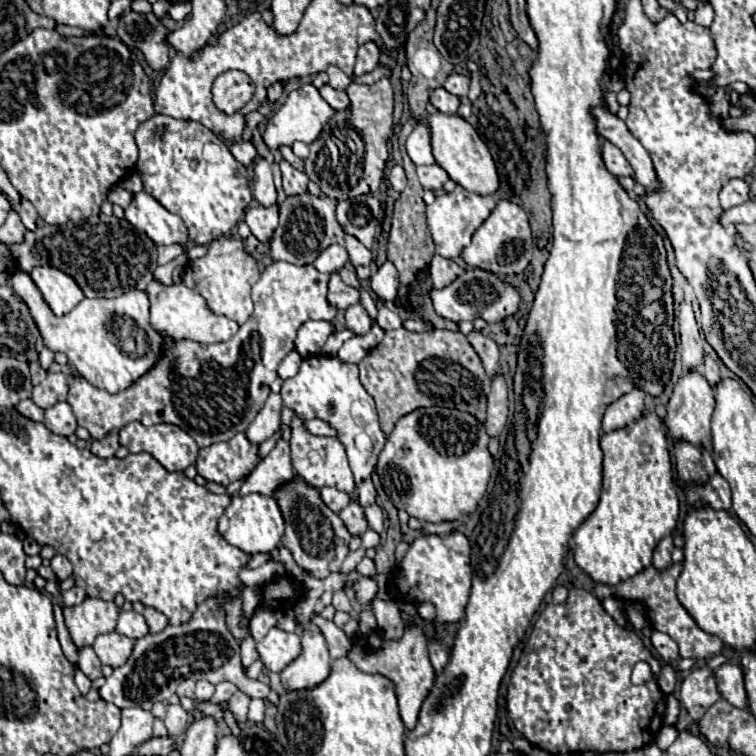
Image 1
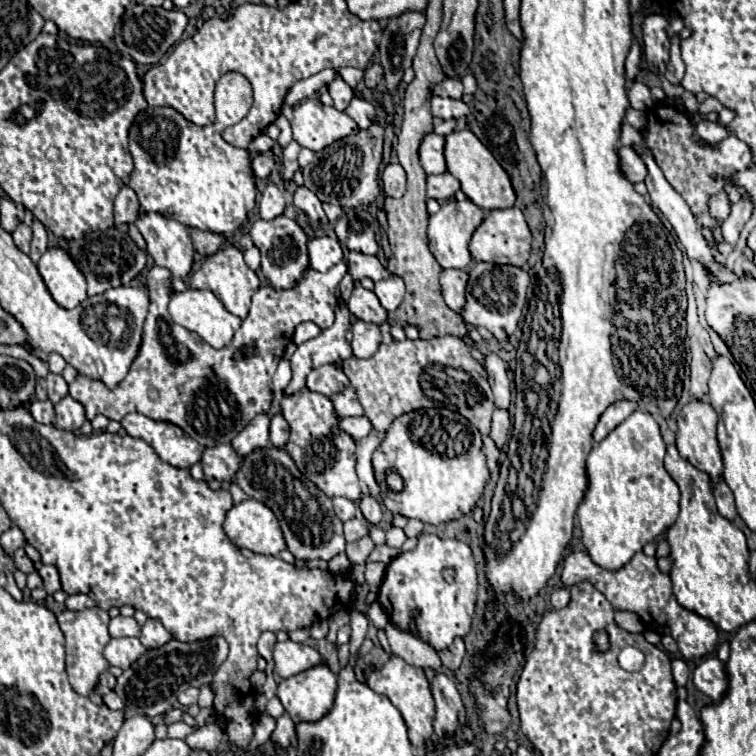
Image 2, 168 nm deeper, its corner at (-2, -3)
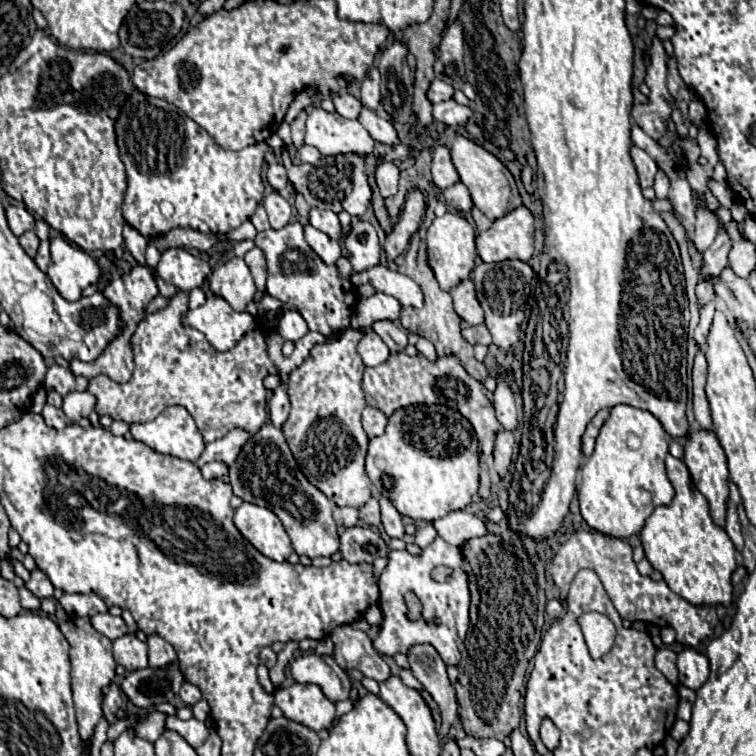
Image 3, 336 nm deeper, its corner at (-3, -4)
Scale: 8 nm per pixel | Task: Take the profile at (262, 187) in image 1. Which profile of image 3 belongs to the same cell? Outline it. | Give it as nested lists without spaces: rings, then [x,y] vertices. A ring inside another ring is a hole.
[[[271,192],[269,196],[265,196],[263,204],[265,204],[265,210],[269,214],[269,222],[271,222],[273,230],[281,230],[285,224],[289,224],[291,206],[279,192]]]

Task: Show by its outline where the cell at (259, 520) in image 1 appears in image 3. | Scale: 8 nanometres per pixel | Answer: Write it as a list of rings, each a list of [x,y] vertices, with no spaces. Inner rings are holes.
[[[243,502],[235,510],[235,526],[261,554],[275,562],[285,562],[293,552],[281,520],[269,508]]]

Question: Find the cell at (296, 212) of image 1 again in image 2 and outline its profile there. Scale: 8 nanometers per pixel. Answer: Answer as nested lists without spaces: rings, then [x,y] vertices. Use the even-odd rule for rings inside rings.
[[[351,251],[348,256],[347,265],[356,283],[362,277],[370,277],[372,281],[390,277],[390,273],[382,267],[382,263],[374,255],[364,255],[364,253],[358,253],[358,251]]]

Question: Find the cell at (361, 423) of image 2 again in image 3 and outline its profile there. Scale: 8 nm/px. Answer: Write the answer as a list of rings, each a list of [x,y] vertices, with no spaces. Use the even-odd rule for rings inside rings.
[[[367,406],[363,410],[363,428],[365,428],[369,438],[383,434],[385,426],[387,426],[387,416],[379,408],[369,408]]]

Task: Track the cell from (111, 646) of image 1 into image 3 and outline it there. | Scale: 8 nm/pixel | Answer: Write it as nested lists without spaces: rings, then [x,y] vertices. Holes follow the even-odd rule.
[[[121,636],[113,640],[113,656],[115,662],[125,666],[129,672],[147,668],[147,644],[141,642],[137,636]]]

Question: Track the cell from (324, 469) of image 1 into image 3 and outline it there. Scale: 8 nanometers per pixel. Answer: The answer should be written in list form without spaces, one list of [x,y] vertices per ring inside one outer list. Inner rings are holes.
[[[347,328],[341,334],[333,336],[331,340],[313,346],[305,362],[289,374],[291,412],[283,424],[287,444],[305,478],[337,506],[353,506],[353,508],[361,508],[371,498],[371,482],[365,474],[365,454],[369,438],[361,426],[361,410],[367,406],[365,392],[361,392],[361,376],[365,372],[365,364],[357,352],[361,336],[363,336],[361,330]]]

